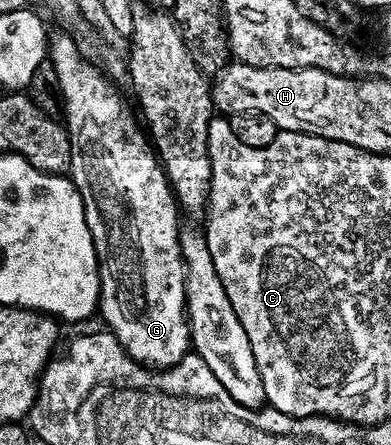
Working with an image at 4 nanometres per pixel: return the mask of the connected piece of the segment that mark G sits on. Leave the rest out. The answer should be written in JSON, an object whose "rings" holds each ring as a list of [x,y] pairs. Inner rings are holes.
{"rings":[[[61,34],[57,39],[52,39],[51,42],[51,60],[55,64],[55,72],[59,72],[59,86],[63,88],[63,96],[65,97],[65,105],[63,107],[63,122],[67,127],[69,132],[69,139],[71,140],[71,164],[69,165],[68,173],[71,175],[71,181],[73,183],[73,187],[77,189],[79,192],[79,196],[83,200],[83,208],[85,209],[85,219],[87,220],[87,228],[91,232],[91,236],[93,237],[93,243],[95,244],[95,252],[97,253],[97,271],[99,272],[99,276],[101,277],[101,300],[99,303],[99,314],[100,317],[105,317],[105,322],[107,325],[108,333],[111,333],[116,336],[119,340],[119,344],[121,347],[127,351],[129,355],[132,356],[137,362],[141,363],[142,366],[146,368],[168,368],[170,366],[174,366],[177,362],[181,361],[182,358],[185,357],[186,354],[190,353],[191,343],[189,341],[189,324],[187,321],[187,315],[185,313],[185,260],[181,256],[181,230],[179,229],[179,225],[177,226],[177,214],[179,215],[179,208],[175,203],[175,199],[173,197],[172,191],[169,189],[168,179],[165,177],[165,171],[162,170],[161,165],[159,163],[159,159],[150,143],[146,140],[146,137],[140,134],[137,131],[137,122],[138,119],[135,117],[133,119],[133,114],[131,111],[125,107],[125,102],[121,99],[121,94],[116,90],[114,83],[110,81],[108,77],[104,73],[101,74],[96,70],[95,67],[92,66],[91,63],[85,62],[84,58],[81,56],[81,50],[77,47],[76,42],[68,38],[67,35]]]}

